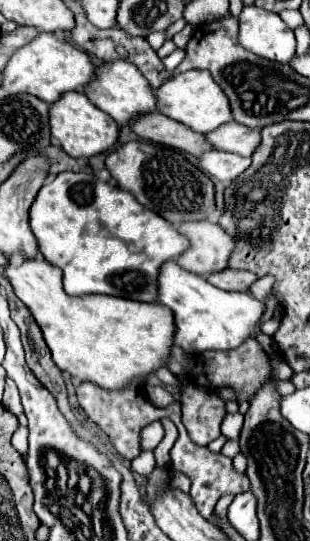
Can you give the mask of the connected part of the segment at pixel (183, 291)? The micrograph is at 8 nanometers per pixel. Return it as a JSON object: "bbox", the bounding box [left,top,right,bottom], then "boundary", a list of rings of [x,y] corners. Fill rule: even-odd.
{"bbox":[158,260,266,354],"boundary":[[[168,260],[158,276],[158,302],[174,312],[174,344],[190,354],[206,350],[230,350],[252,336],[266,306],[248,292],[226,292],[212,286],[204,276],[184,270],[176,260]]]}

